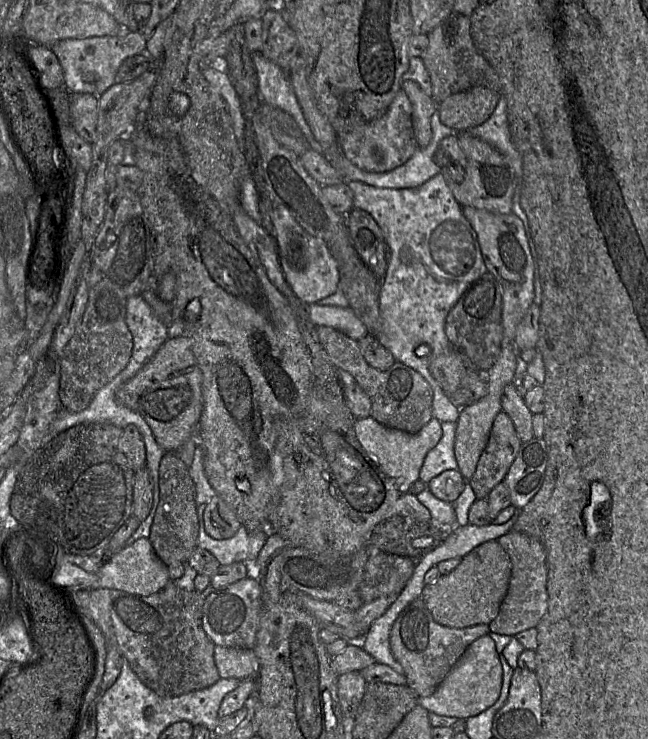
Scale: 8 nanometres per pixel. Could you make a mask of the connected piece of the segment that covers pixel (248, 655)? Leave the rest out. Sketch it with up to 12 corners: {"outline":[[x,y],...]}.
{"outline":[[216,645],[220,678],[245,680],[258,670],[251,649]]}

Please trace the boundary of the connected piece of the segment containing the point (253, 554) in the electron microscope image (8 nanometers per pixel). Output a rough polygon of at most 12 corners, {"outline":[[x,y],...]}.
{"outline":[[204,504],[197,507],[198,547],[220,565],[252,565],[270,535],[240,525],[233,537],[205,530]]}

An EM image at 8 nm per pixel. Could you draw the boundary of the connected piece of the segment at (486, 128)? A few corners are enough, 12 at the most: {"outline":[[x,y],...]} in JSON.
{"outline":[[501,93],[490,117],[468,130],[513,161],[522,187],[521,159],[511,139]]}

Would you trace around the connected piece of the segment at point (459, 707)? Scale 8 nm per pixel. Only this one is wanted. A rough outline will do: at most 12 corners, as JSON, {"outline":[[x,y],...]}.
{"outline":[[484,635],[436,692],[431,713],[466,720],[497,701],[502,667]]}

